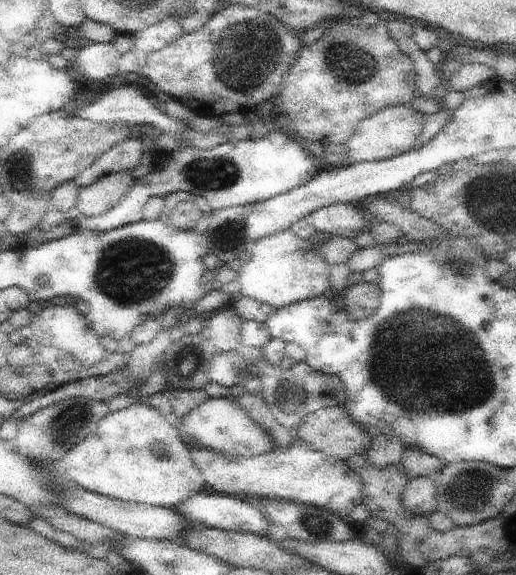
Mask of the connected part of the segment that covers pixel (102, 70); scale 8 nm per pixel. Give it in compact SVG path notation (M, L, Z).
M104 42L88 45L77 53L77 60L73 63L78 65L81 73L87 75L92 84L102 84L102 79L112 77L117 73L119 60L124 55L120 54L113 43Z

